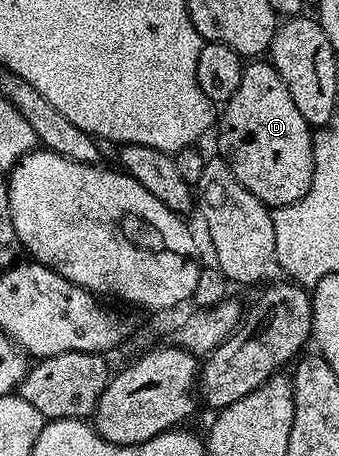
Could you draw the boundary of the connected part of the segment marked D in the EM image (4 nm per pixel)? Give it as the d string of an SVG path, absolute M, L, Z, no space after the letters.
M268 61L243 66L240 86L221 108L216 128L219 149L236 180L270 209L300 201L312 185L314 135L288 93L288 85Z

